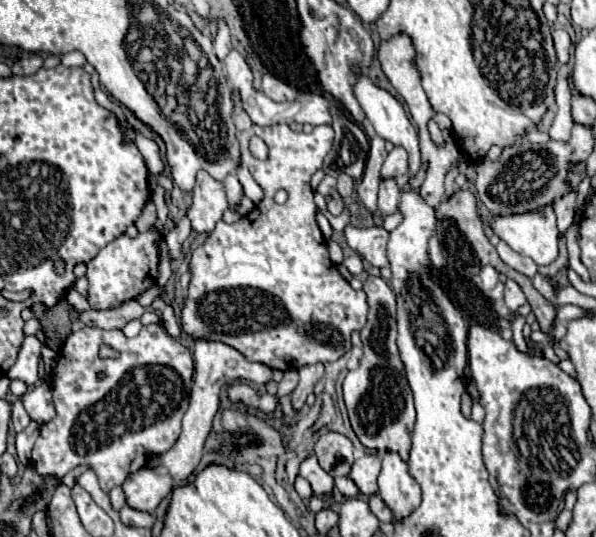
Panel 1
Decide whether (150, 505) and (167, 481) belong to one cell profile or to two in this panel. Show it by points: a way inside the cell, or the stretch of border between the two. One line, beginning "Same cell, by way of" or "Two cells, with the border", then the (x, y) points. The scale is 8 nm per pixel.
Same cell, by way of (155, 493)

